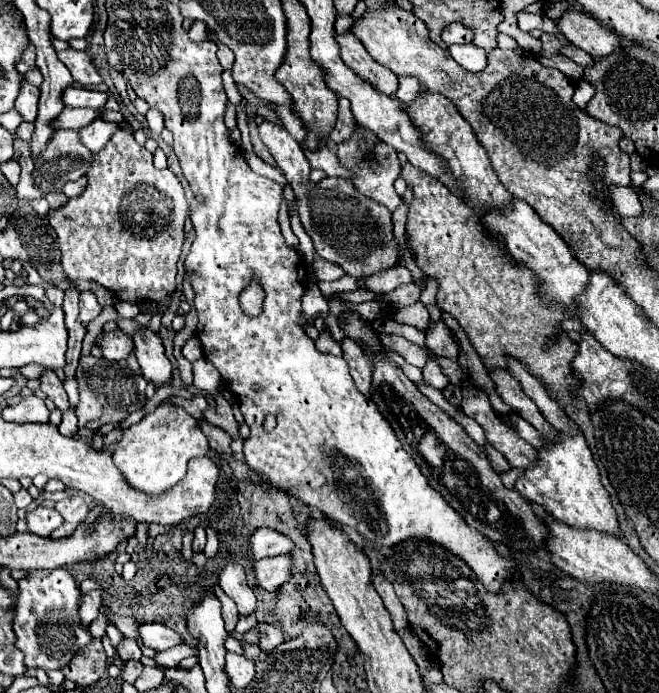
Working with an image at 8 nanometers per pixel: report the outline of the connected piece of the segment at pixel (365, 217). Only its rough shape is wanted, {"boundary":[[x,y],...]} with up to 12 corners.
{"boundary":[[258,130],[320,258],[368,278],[398,264],[386,206],[346,178],[318,190],[288,130]]}

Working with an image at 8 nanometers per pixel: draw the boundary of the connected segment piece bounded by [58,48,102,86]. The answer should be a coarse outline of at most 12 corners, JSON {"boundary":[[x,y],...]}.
{"boundary":[[74,48],[58,56],[82,86],[102,82],[86,52]]}

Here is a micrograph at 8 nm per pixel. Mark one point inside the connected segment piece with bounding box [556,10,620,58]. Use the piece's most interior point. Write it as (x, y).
(581, 30)

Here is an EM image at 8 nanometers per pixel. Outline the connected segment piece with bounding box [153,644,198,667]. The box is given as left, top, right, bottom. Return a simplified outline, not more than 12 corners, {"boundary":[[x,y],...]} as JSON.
{"boundary":[[180,644],[153,658],[157,663],[176,667],[184,658],[197,656],[198,647]]}

